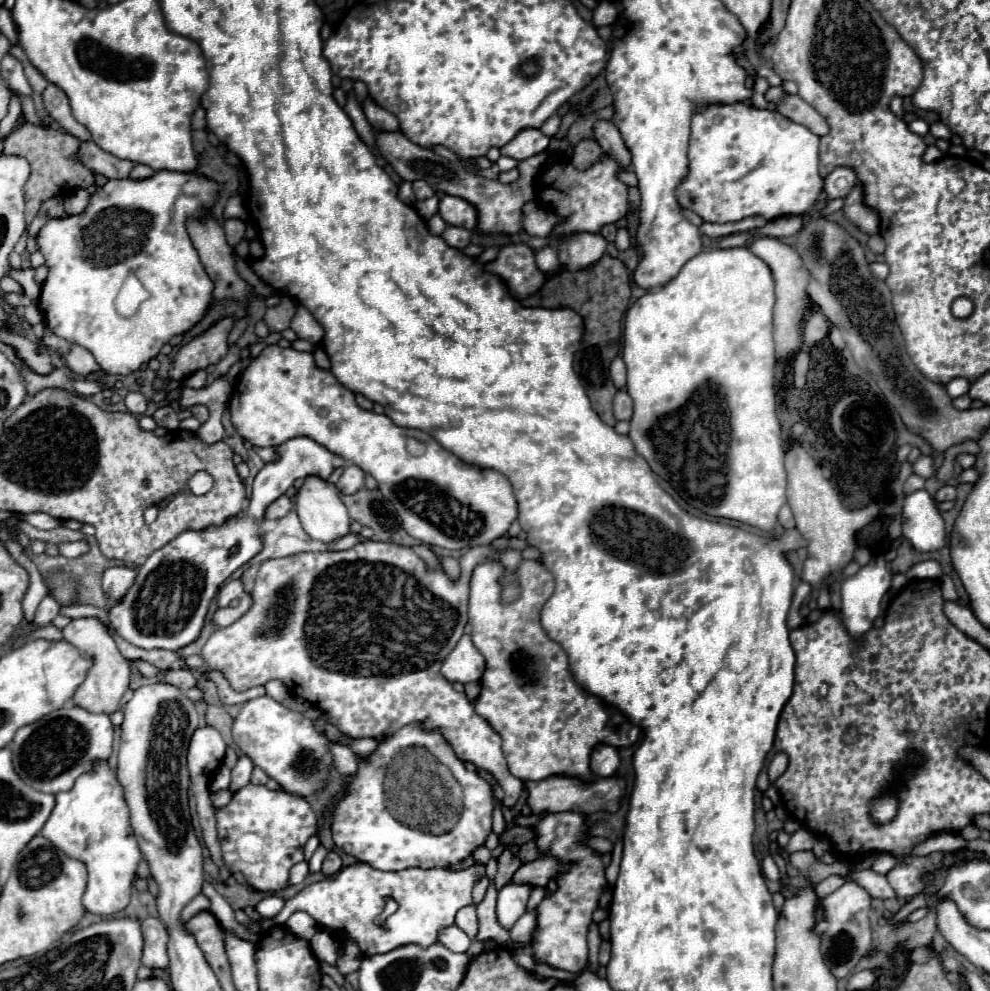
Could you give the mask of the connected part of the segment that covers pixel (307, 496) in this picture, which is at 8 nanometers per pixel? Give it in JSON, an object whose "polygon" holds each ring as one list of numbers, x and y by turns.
{"polygon":[[309,476,305,480,305,484,299,488,297,498,295,498,295,510,297,510,297,516,311,540,333,542,333,540,339,540,347,534,351,534,351,518,347,514,345,504,339,498,337,488,317,476]]}

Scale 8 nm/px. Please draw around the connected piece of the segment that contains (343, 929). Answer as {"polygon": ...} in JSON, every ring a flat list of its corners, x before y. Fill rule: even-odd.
{"polygon":[[357,862,353,866,343,868,337,876,323,878,323,880,313,882,307,888,303,888,295,898,291,898,291,900,285,902,283,910,273,920,275,920,275,924,281,926,293,912,303,910,321,928,327,928,327,930,335,932,343,940,355,942,359,946,359,950,361,950,363,956,383,954,383,952,395,950,395,948,405,946,405,944,419,944,419,946,427,948,427,946,431,946,431,944,437,942,437,934,439,934,441,928,453,924,455,914,457,914,459,908,463,908,467,904,473,904,471,890,473,890,475,880,481,878,481,876,485,876,485,866,479,866,479,864,475,864,471,868,463,868,463,870,453,870,453,868,429,868,429,870,423,870,423,868,405,868,401,872,381,872,381,870,371,868,365,862],[387,894,399,904,399,908,397,908,395,914,391,914,383,922,383,926,379,926,379,924,375,924,375,918,383,912]]}

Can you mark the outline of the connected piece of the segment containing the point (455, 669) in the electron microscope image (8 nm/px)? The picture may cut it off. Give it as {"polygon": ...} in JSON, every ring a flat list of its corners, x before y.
{"polygon":[[467,634,461,636,453,652,445,658,441,666,441,676,447,678,449,682,475,682,483,676,485,670,485,660,479,654,479,650,473,646,471,638]]}

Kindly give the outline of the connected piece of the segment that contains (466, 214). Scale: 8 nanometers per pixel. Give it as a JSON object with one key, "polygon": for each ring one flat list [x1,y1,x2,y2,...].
{"polygon":[[443,194,439,200,439,214,451,226,461,226,467,230,473,230,477,226,475,208,467,200,457,198,457,196]]}

